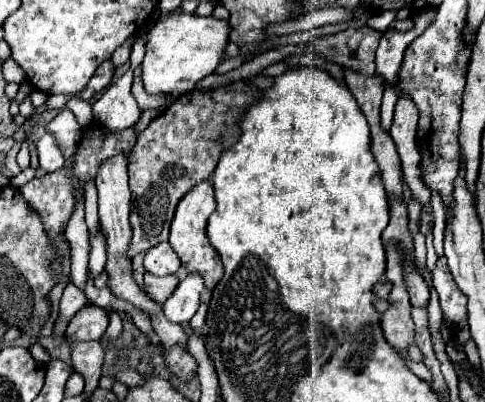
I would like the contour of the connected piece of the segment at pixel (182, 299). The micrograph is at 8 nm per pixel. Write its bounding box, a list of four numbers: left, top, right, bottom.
[163,275,203,325]

